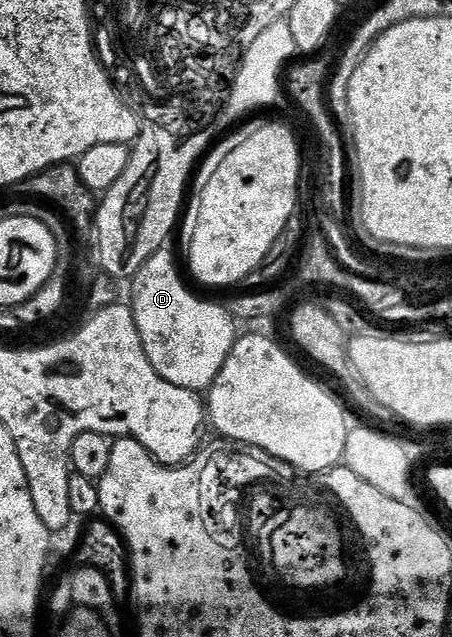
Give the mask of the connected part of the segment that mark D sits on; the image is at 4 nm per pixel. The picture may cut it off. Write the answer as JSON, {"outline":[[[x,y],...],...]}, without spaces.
{"outline":[[[168,245],[159,247],[134,276],[130,300],[132,316],[142,337],[146,357],[156,372],[170,381],[170,385],[204,393],[218,373],[222,373],[226,357],[230,357],[238,338],[238,323],[225,304],[223,307],[220,303],[199,299],[180,280],[180,271],[170,248]]]}

